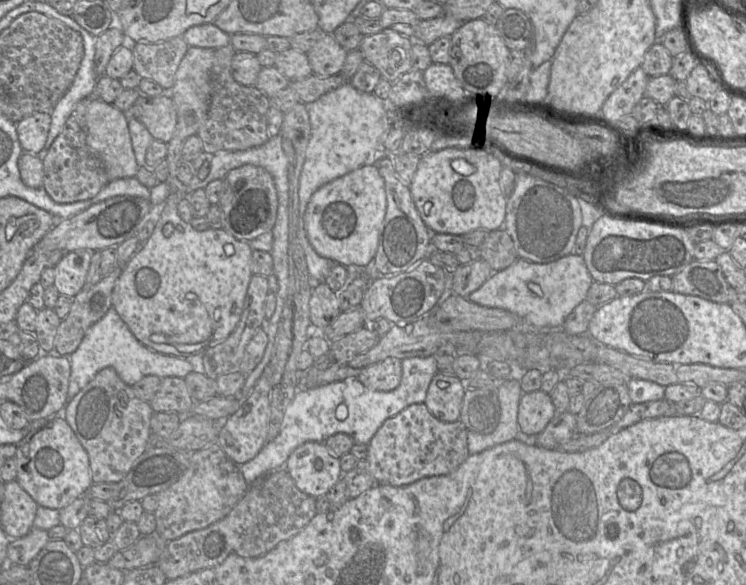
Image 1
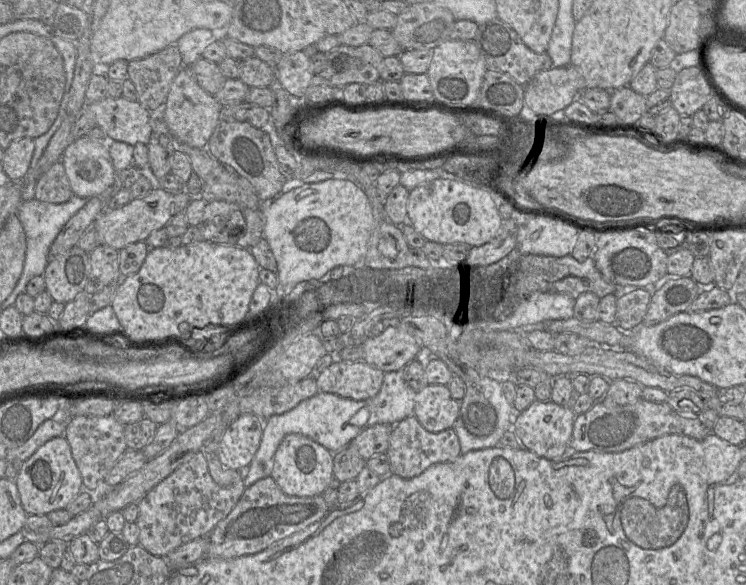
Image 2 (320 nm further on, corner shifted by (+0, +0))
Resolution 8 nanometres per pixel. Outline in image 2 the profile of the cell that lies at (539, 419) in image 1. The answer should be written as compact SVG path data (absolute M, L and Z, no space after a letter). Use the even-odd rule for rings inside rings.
M536 399L527 409L515 413L512 430L522 447L548 460L563 461L562 456L572 438L575 416L571 409L558 405L552 400Z

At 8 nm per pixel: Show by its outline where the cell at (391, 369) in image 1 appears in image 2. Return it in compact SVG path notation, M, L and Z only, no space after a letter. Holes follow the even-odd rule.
M336 357L336 361L321 372L316 383L319 392L362 401L378 394L384 374L365 361L343 361Z

